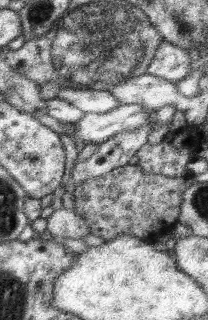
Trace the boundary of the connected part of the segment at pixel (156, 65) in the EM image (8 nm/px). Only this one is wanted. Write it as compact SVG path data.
M163 40L148 65L147 73L177 84L192 72L191 62L186 49Z

